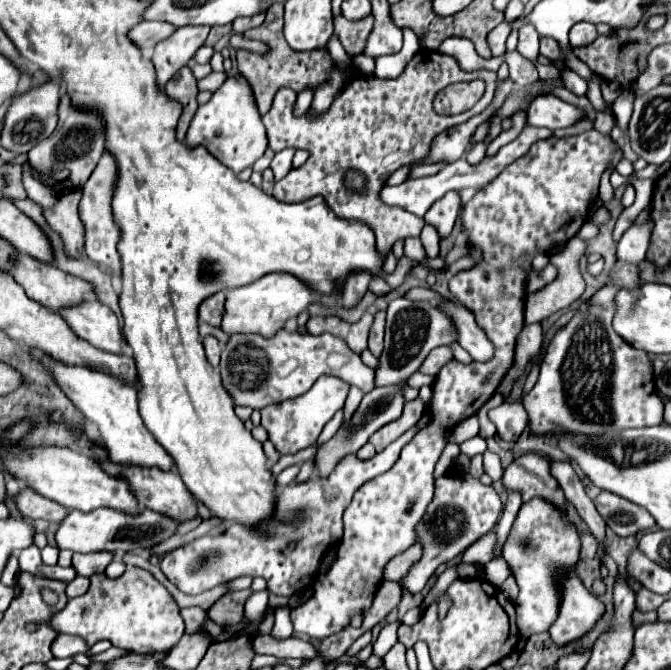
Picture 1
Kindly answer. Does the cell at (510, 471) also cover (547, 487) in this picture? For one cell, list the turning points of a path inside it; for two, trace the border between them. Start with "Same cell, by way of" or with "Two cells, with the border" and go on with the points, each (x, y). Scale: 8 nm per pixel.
Same cell, by way of (529, 481)

